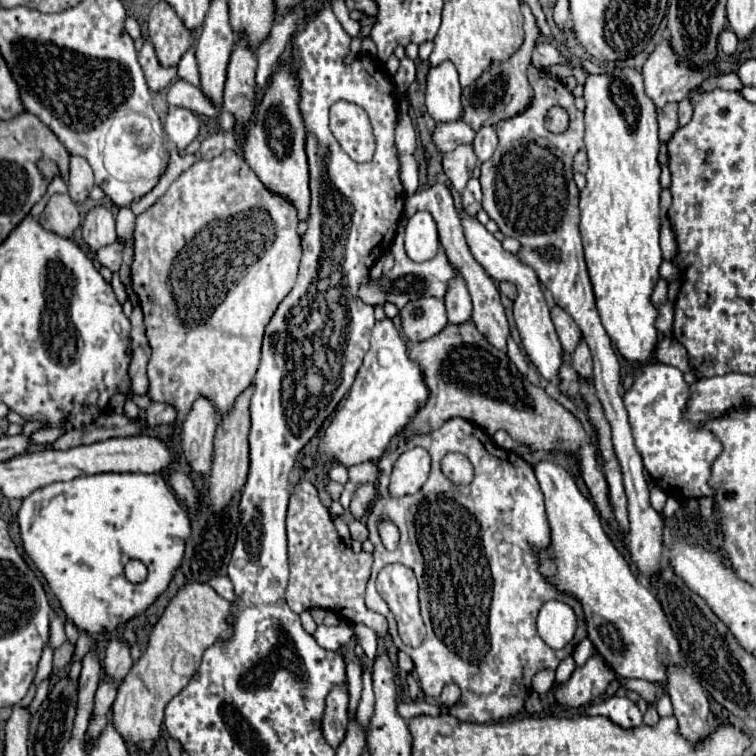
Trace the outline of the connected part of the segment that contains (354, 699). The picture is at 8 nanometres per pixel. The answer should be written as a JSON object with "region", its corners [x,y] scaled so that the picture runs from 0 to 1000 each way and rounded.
{"region":[[[472,874],[459,877],[459,911],[462,911],[462,935],[464,935],[464,948],[470,946],[472,930],[478,925],[478,880]]]}

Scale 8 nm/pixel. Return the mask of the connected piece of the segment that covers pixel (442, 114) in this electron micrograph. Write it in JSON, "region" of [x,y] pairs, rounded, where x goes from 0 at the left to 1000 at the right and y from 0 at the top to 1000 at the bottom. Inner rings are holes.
{"region":[[[589,81],[581,89],[567,91],[562,128],[565,128],[562,134],[565,147],[578,163],[610,160],[612,152],[610,112],[599,83]]]}

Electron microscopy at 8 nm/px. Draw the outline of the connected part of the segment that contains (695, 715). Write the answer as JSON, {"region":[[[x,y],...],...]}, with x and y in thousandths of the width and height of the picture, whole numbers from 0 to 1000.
{"region":[[[885,880],[880,911],[888,922],[890,946],[898,954],[901,972],[906,972],[906,978],[911,978],[914,983],[922,983],[925,978],[938,972],[938,927],[925,901],[911,893],[903,880]]]}

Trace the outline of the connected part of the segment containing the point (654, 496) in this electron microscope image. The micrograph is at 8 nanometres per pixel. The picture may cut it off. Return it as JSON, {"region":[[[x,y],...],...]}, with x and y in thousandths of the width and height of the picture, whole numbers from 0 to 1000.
{"region":[[[864,644],[864,647],[861,647],[861,668],[864,668],[864,673],[866,673],[869,679],[874,679],[880,663],[882,663],[880,649],[874,649],[872,644]]]}

